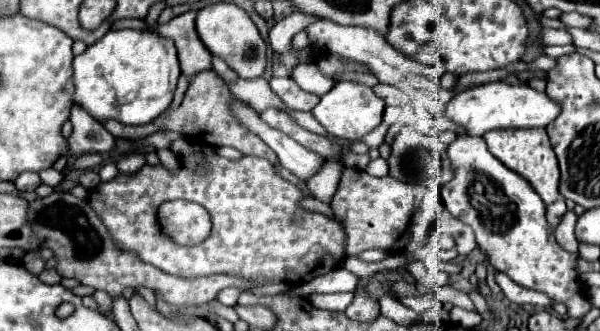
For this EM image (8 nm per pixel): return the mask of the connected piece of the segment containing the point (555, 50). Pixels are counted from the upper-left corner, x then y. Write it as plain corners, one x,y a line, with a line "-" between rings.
547,46
545,48
545,54
547,56
553,56
553,58
561,58
561,56
565,56
565,54
573,54
573,52
577,52
577,46

